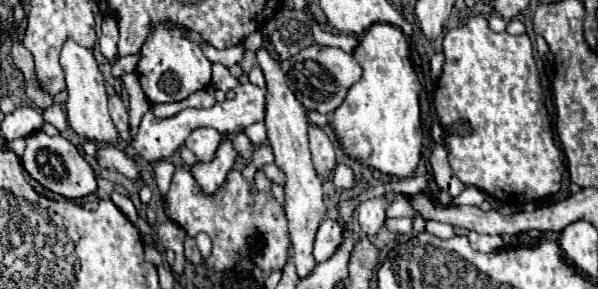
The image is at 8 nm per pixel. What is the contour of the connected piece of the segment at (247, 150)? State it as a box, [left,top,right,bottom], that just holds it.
[233,131,255,159]

